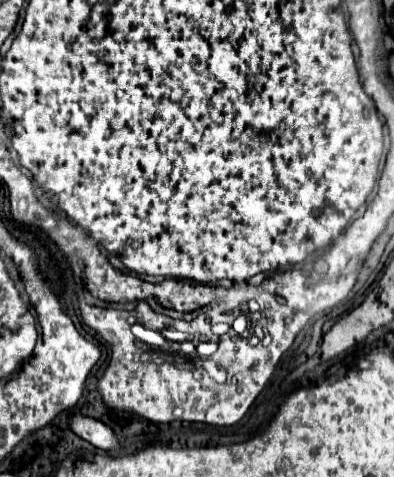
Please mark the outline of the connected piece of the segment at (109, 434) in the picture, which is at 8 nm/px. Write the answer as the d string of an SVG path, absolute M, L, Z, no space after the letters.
M72 414L72 422L68 424L72 426L74 434L78 434L80 438L84 438L86 442L90 442L100 450L112 450L118 444L114 432L100 420L94 420L82 414Z

